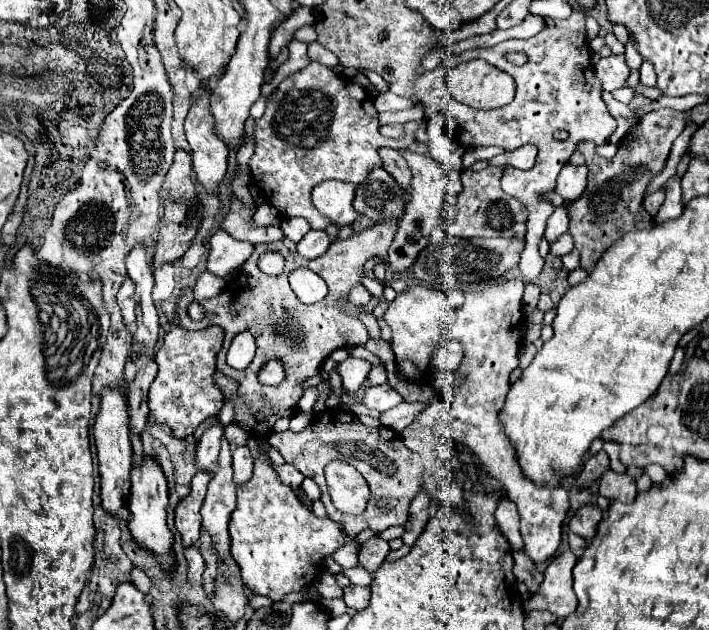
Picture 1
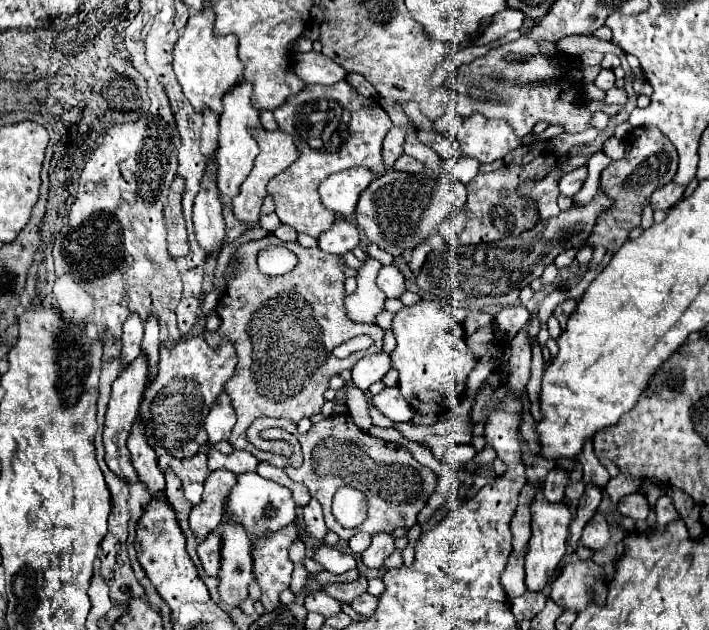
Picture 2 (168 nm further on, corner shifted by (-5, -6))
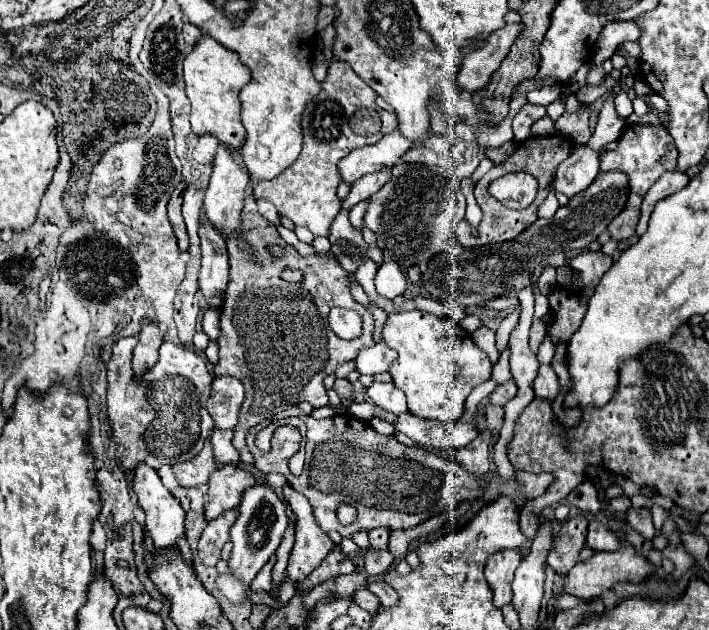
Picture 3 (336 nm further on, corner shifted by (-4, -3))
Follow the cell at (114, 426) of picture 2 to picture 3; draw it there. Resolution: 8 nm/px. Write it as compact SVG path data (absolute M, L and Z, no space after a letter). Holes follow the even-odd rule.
M144 319L138 333L138 343L134 347L134 359L132 359L132 369L136 375L146 373L150 367L156 365L160 345L162 345L160 327L154 321Z

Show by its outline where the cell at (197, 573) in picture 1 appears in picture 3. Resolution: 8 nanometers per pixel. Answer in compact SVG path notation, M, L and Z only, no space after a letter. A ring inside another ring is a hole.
M230 509L208 523L198 541L198 557L202 559L204 565L208 567L216 565L216 561L220 559L222 545L230 539L228 529L234 525L234 521L236 521L236 509Z

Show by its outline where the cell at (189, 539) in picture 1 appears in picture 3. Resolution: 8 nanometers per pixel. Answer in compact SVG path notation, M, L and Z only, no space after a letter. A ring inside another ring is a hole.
M222 465L216 469L212 479L208 481L208 503L206 503L206 519L216 519L228 509L240 505L240 493L258 485L260 479L242 467L236 465Z

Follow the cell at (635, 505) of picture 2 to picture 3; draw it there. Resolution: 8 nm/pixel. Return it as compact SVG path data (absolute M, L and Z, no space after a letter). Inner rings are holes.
M628 509L628 523L632 525L632 529L636 529L640 535L644 535L646 539L652 539L656 529L652 523L652 515L648 509Z

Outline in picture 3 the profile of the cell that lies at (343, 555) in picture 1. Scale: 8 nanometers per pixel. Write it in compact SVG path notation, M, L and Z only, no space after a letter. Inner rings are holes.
M290 485L282 489L292 513L296 515L296 541L290 551L286 575L290 581L304 581L332 551L332 539L316 525L312 507L302 493L296 493Z

